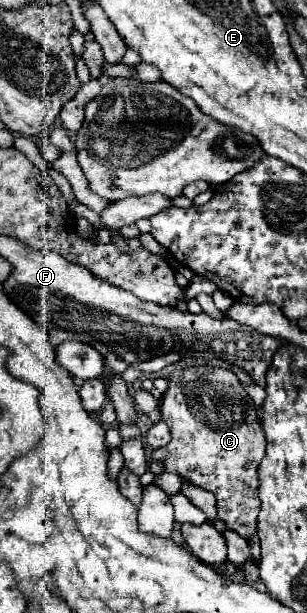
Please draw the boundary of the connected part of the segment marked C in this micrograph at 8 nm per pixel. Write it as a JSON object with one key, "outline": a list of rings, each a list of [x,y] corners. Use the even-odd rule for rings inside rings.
{"outline":[[[190,368],[178,370],[170,376],[170,388],[164,394],[162,404],[162,418],[172,430],[172,442],[164,448],[152,452],[152,462],[162,462],[166,472],[178,474],[182,480],[200,486],[212,492],[218,500],[218,518],[226,522],[226,526],[238,532],[244,538],[256,534],[256,518],[260,512],[260,498],[258,498],[258,476],[256,468],[266,450],[264,430],[260,426],[258,408],[254,406],[252,398],[248,396],[246,388],[240,384],[238,376],[228,368]]]}

